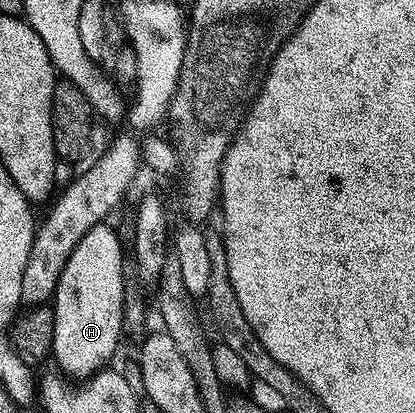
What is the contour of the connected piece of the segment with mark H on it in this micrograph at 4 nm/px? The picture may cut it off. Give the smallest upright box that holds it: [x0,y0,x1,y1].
[52,224,124,379]

